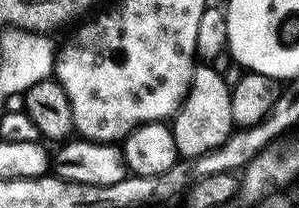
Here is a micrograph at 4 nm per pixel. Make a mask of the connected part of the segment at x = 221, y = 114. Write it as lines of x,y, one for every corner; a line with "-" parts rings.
196,67
195,76
191,79
191,89
183,99
183,105
175,113
169,127
177,142
180,157
196,158
219,148
235,128
233,106
231,105
231,84
223,81
223,76
215,68

